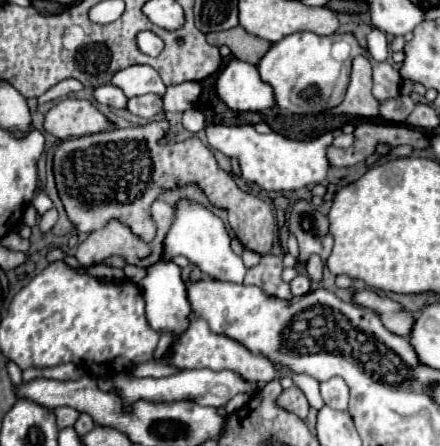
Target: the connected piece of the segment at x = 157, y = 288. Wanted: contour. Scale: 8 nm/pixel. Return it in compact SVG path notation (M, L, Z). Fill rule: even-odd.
M157 261L153 263L149 269L147 269L147 275L141 279L139 283L139 289L145 297L145 311L147 311L147 321L149 325L159 331L159 333L165 333L165 331L173 331L175 335L181 335L187 325L189 325L189 311L191 311L191 305L189 305L189 299L187 299L187 287L185 287L185 281L181 277L181 267L173 261Z

